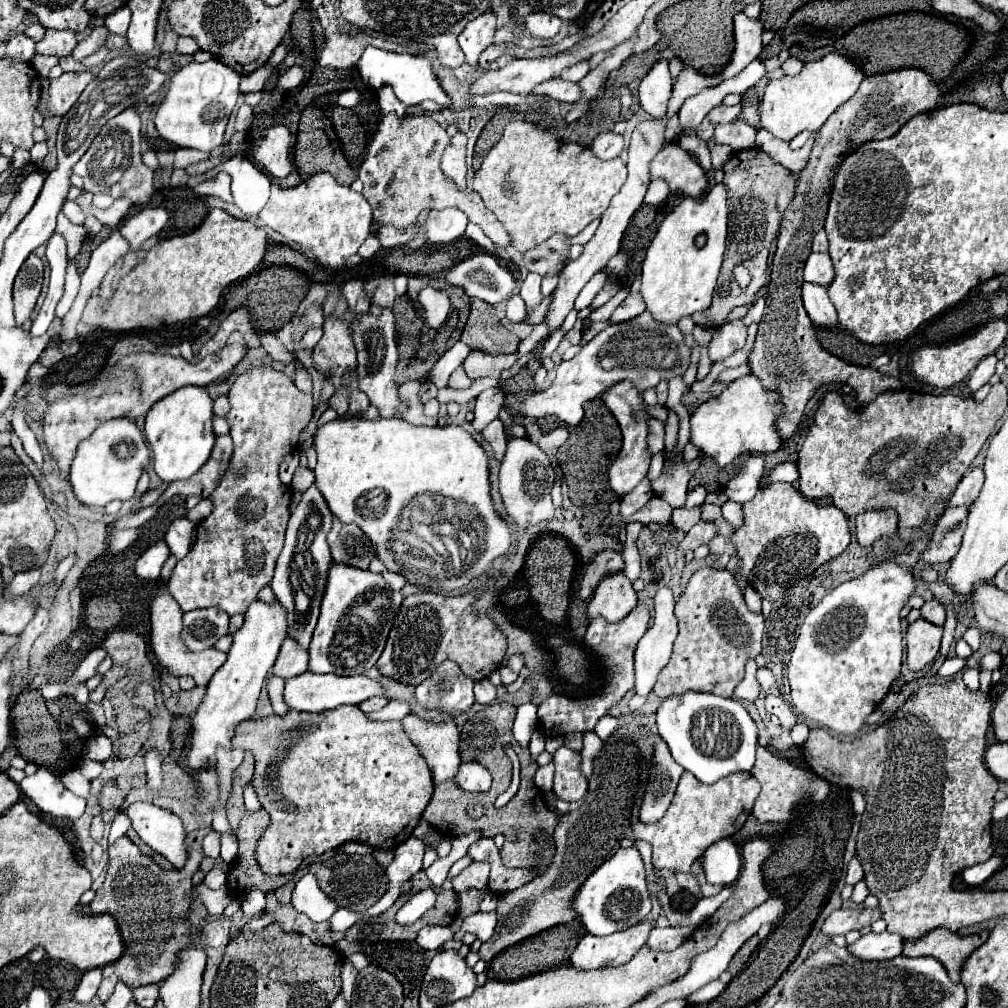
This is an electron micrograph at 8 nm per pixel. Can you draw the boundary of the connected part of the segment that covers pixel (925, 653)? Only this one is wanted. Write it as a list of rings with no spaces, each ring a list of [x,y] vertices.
[[[918,619],[908,627],[906,633],[906,649],[908,649],[908,667],[912,671],[920,671],[934,661],[940,651],[944,629],[938,625],[930,625],[928,621]]]

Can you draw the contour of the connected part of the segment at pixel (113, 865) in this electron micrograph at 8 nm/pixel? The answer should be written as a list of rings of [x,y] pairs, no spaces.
[[[212,825],[200,827],[188,833],[190,841],[190,861],[184,869],[166,871],[158,867],[150,857],[142,855],[138,845],[134,845],[128,835],[122,835],[108,845],[108,871],[102,887],[96,891],[90,903],[92,913],[108,913],[116,919],[122,939],[124,953],[118,961],[102,967],[102,983],[98,987],[98,999],[102,1003],[114,993],[116,981],[124,981],[128,987],[140,987],[148,983],[160,983],[170,969],[174,969],[174,957],[178,949],[190,939],[190,925],[186,925],[188,891],[192,889],[192,875],[198,871],[204,859],[202,841],[212,831]]]

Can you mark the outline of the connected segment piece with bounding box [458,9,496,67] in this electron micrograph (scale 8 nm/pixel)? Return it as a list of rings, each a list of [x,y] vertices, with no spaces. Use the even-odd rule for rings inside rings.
[[[492,9],[478,15],[474,21],[466,25],[466,29],[458,37],[458,43],[466,55],[466,63],[470,63],[472,67],[478,65],[478,55],[492,43],[494,31],[496,31],[496,13]]]

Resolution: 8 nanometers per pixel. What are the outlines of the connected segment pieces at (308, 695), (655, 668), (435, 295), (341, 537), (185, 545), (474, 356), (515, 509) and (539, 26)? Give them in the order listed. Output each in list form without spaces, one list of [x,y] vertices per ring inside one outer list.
[[[302,673],[298,677],[292,677],[286,681],[284,687],[284,699],[288,707],[296,711],[324,711],[324,709],[334,709],[338,705],[358,705],[364,699],[370,697],[388,697],[388,693],[382,689],[382,685],[366,675],[352,675],[352,677],[340,677],[340,675],[316,675],[316,673]]]
[[[658,589],[656,597],[654,597],[654,623],[652,627],[644,633],[644,637],[640,639],[638,647],[636,647],[636,683],[634,683],[634,691],[638,695],[648,695],[656,683],[658,673],[664,669],[664,665],[668,663],[670,655],[672,655],[672,645],[674,639],[678,635],[678,619],[674,615],[674,593],[670,589]]]
[[[424,289],[416,303],[422,309],[422,315],[428,327],[442,327],[442,323],[450,313],[450,299],[444,291]]]
[[[334,517],[332,531],[328,533],[328,545],[336,563],[344,563],[358,569],[368,569],[370,561],[376,559],[376,547],[354,523],[342,523]]]
[[[186,517],[176,519],[176,523],[170,523],[166,531],[166,543],[170,543],[170,551],[176,555],[177,560],[183,559],[190,553],[194,545],[194,529],[196,525],[190,523]]]
[[[470,351],[470,355],[464,361],[464,369],[466,369],[466,375],[470,379],[496,377],[500,383],[504,383],[506,379],[502,379],[498,375],[512,369],[514,363],[516,363],[516,353],[514,355],[504,355],[504,357],[490,357],[482,351]]]
[[[512,439],[500,467],[500,495],[510,521],[520,529],[530,529],[554,519],[554,503],[550,497],[554,485],[554,469],[542,449],[528,439]]]
[[[530,13],[526,15],[526,27],[528,31],[534,35],[534,37],[540,37],[540,39],[550,39],[554,37],[558,31],[560,31],[560,25],[562,25],[562,19],[556,17],[556,15],[550,15],[550,13]]]

